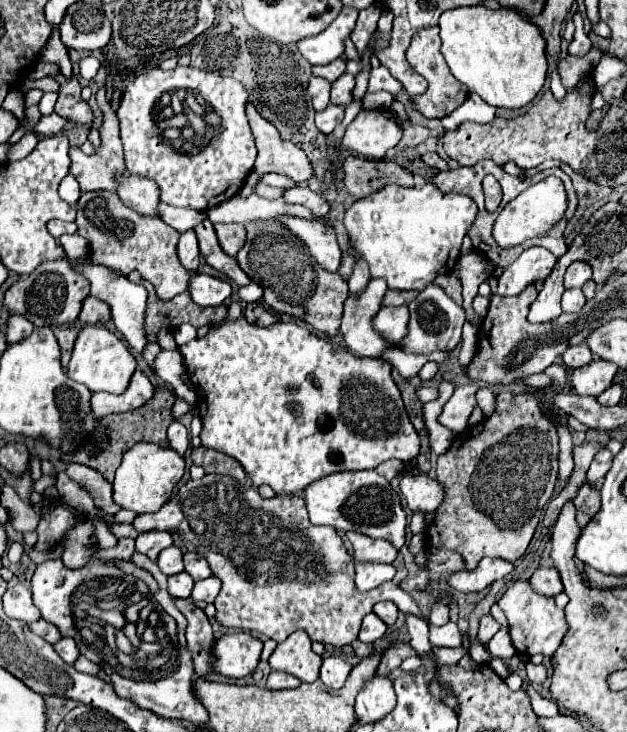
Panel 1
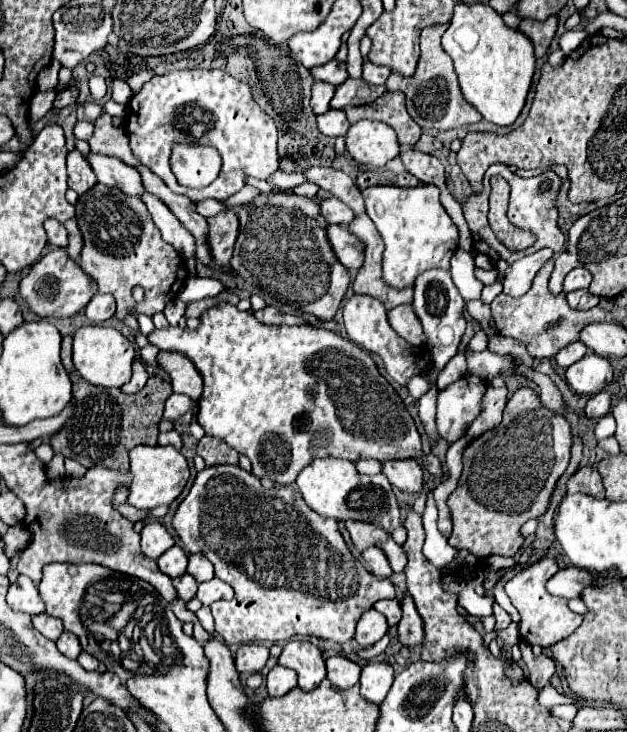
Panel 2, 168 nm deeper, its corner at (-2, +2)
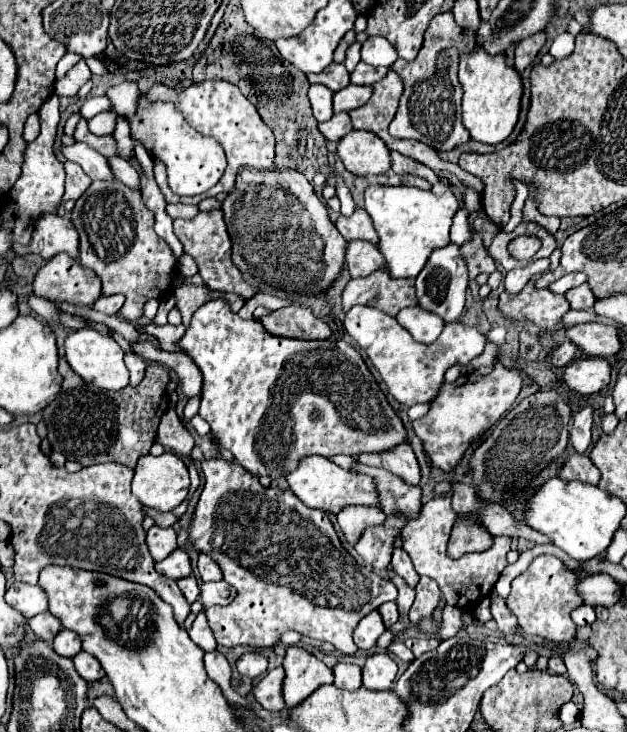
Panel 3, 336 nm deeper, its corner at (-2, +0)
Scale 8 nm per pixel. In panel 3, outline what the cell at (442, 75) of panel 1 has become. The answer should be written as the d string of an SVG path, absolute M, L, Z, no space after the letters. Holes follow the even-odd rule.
M441 13L441 15L431 19L431 23L425 31L425 41L423 41L423 47L421 47L419 55L413 61L397 59L391 65L391 69L401 77L401 81L405 85L405 91L401 95L401 101L399 101L397 115L389 125L389 133L393 137L397 137L397 139L417 139L417 141L423 141L437 151L451 151L459 143L469 141L471 135L461 121L461 93L463 93L463 89L461 89L459 79L457 79L457 65L459 65L459 51L461 49L471 49L473 47L471 41L473 41L473 33L463 31L455 23L453 13Z

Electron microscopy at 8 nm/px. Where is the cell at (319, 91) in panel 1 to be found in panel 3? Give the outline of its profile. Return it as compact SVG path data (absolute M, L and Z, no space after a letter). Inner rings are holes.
M311 85L309 87L309 101L311 101L311 109L317 121L327 121L333 115L333 107L331 107L331 97L333 91L325 85Z

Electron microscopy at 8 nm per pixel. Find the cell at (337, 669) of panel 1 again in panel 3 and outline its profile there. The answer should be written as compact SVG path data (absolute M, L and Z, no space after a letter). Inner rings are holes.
M337 663L333 667L335 673L335 685L341 689L359 689L361 687L361 667L353 663Z

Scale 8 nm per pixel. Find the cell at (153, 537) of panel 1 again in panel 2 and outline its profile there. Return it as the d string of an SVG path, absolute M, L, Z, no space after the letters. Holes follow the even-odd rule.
M153 521L147 523L141 531L141 551L149 557L149 559L157 559L161 557L169 547L173 547L173 537L169 535L169 531Z

